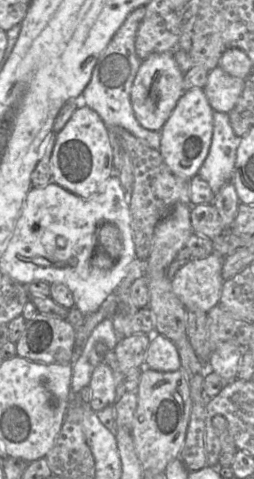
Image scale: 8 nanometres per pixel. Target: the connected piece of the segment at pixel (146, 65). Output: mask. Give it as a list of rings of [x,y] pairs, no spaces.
[[[173,52],[154,53],[142,60],[131,90],[132,108],[142,127],[152,131],[161,131],[185,92],[184,74]]]

